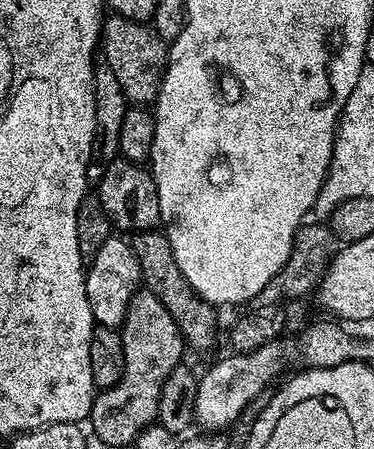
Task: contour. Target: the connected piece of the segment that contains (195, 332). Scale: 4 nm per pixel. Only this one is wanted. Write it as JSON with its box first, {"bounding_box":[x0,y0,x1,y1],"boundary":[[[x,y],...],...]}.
{"bounding_box":[131,229,217,350],"boundary":[[[159,229],[142,230],[131,235],[132,251],[134,256],[140,262],[140,277],[143,285],[147,289],[153,290],[158,296],[158,300],[162,300],[162,304],[166,304],[166,308],[170,312],[170,316],[174,316],[176,327],[180,329],[180,335],[184,337],[185,343],[189,347],[192,346],[196,350],[208,350],[216,342],[216,314],[217,311],[209,306],[207,302],[201,302],[192,289],[188,286],[188,281],[182,276],[178,264],[172,255],[172,249],[168,243],[168,238]]]}

